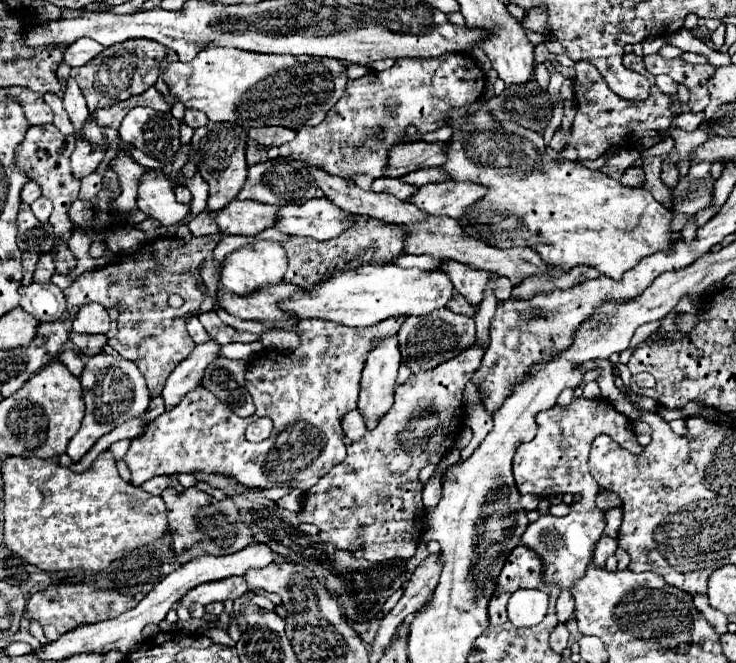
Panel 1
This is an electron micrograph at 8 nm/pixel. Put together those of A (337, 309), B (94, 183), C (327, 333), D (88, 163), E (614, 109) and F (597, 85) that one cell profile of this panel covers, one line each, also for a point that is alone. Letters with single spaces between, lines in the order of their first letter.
A
B
C
D
E F

